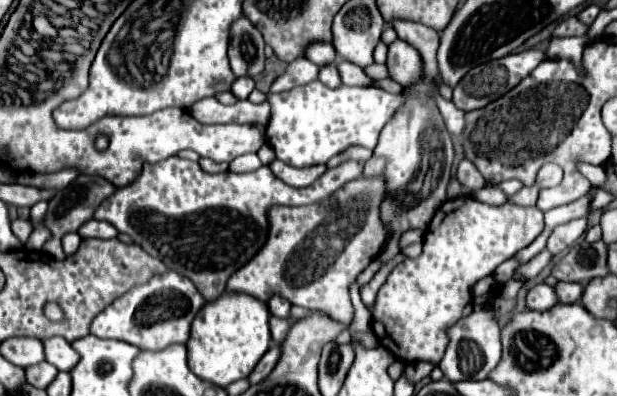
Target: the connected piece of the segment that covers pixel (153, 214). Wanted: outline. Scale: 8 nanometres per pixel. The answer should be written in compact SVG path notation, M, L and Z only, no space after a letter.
M169 157L161 163L145 163L139 179L115 189L97 209L93 219L109 221L119 233L131 235L149 255L161 259L171 271L195 283L207 301L225 291L227 279L241 269L267 241L267 209L273 205L311 205L327 199L347 181L361 177L365 161L347 161L327 169L313 185L295 189L275 177L269 167L251 173L205 173L199 163Z

